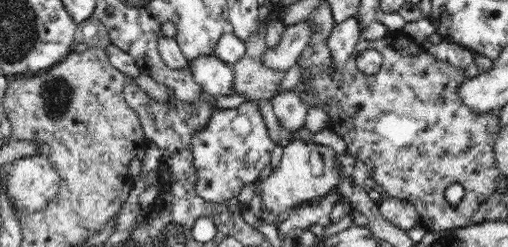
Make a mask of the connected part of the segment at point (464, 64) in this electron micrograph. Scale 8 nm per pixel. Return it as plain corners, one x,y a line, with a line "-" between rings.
447,40
433,45
429,52
439,60
447,61
453,66
465,69
468,78
475,78
475,76
481,76
481,74
488,72
487,69
479,67
475,63
475,54
470,49

